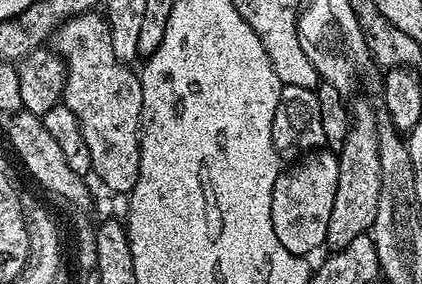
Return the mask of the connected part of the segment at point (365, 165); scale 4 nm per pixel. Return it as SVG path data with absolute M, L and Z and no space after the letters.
M358 99L351 102L350 132L348 138L337 152L338 168L340 177L336 181L336 198L332 205L331 216L328 217L328 233L326 234L325 246L331 252L340 251L350 245L356 237L367 234L376 221L382 203L382 166L380 165L380 149L378 148L378 117L377 110L366 99Z

